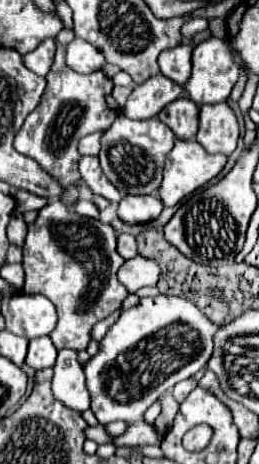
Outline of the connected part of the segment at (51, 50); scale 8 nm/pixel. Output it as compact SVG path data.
M47 38L39 44L35 50L25 54L23 56L23 62L25 66L39 74L39 76L45 76L53 64L53 56L55 56L56 46L53 38Z

